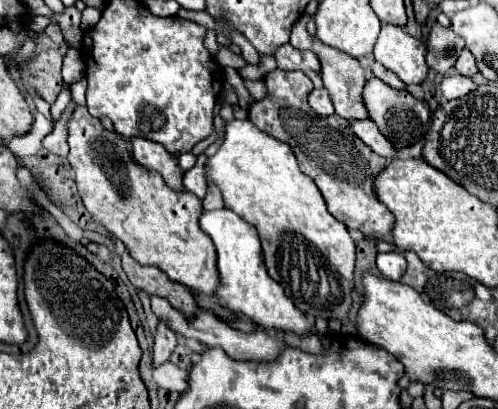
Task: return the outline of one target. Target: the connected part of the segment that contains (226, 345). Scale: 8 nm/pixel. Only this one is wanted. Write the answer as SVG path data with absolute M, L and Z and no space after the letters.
M157 295L151 297L151 309L153 309L153 313L155 313L161 321L167 321L177 335L197 339L197 341L201 341L201 343L207 345L207 347L221 347L221 349L225 349L225 353L229 353L229 357L239 359L239 361L259 361L259 363L275 361L275 359L279 357L279 353L287 347L287 343L285 343L283 339L275 339L275 337L267 335L263 329L255 329L255 331L251 331L251 333L243 333L243 331L239 331L239 329L233 329L231 325L227 325L225 321L221 321L221 319L219 319L217 315L213 315L211 311L203 311L203 309L201 309L199 315L195 317L195 321L187 321L177 309L173 309L173 307L169 305L167 299L157 297Z

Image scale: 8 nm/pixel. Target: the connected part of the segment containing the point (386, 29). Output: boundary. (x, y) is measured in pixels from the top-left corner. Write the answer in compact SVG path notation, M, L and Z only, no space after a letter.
M383 25L373 55L381 65L391 69L405 85L421 85L427 77L427 49L419 39L405 33L403 27Z

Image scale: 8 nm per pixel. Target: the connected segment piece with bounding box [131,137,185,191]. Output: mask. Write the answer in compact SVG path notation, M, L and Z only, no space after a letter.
M133 137L133 157L139 165L159 171L165 179L165 183L173 189L173 191L183 191L183 171L179 167L179 161L175 155L167 153L167 149L163 149L163 145L153 143L149 139L143 137Z

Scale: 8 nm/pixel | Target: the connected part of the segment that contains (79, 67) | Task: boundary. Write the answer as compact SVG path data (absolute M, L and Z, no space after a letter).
M69 49L63 61L63 83L71 87L75 81L79 81L85 73L85 63L77 49Z

